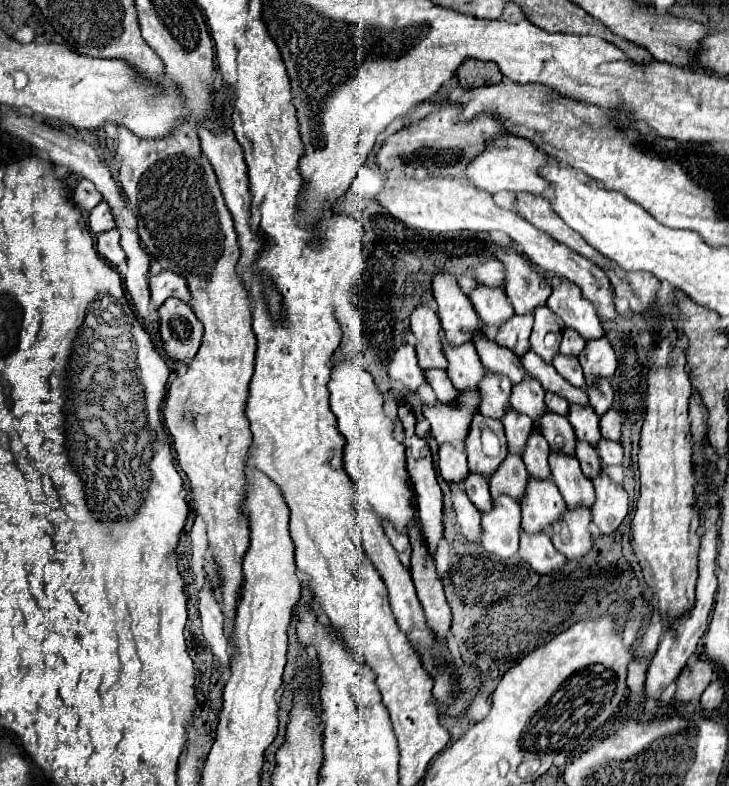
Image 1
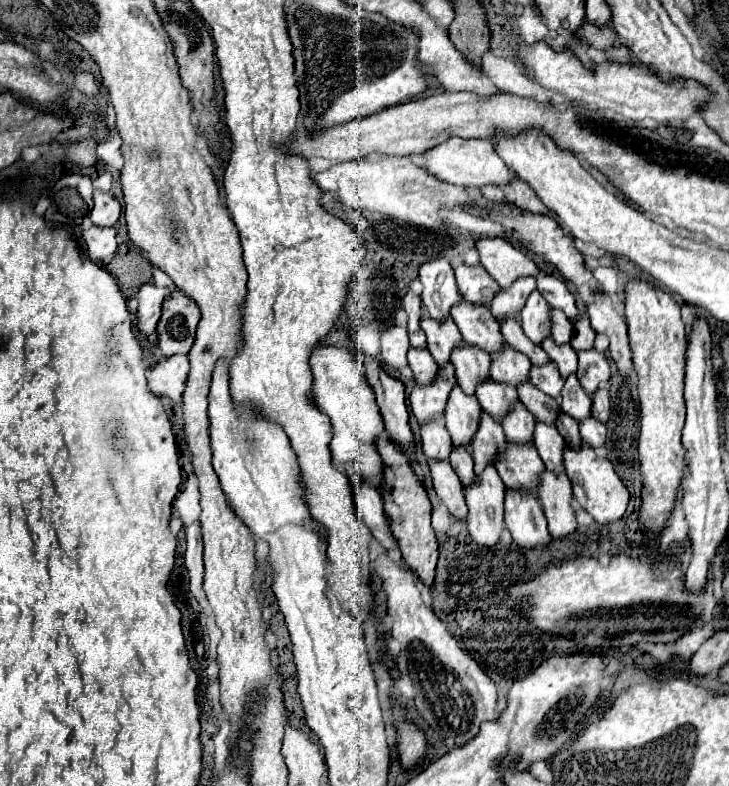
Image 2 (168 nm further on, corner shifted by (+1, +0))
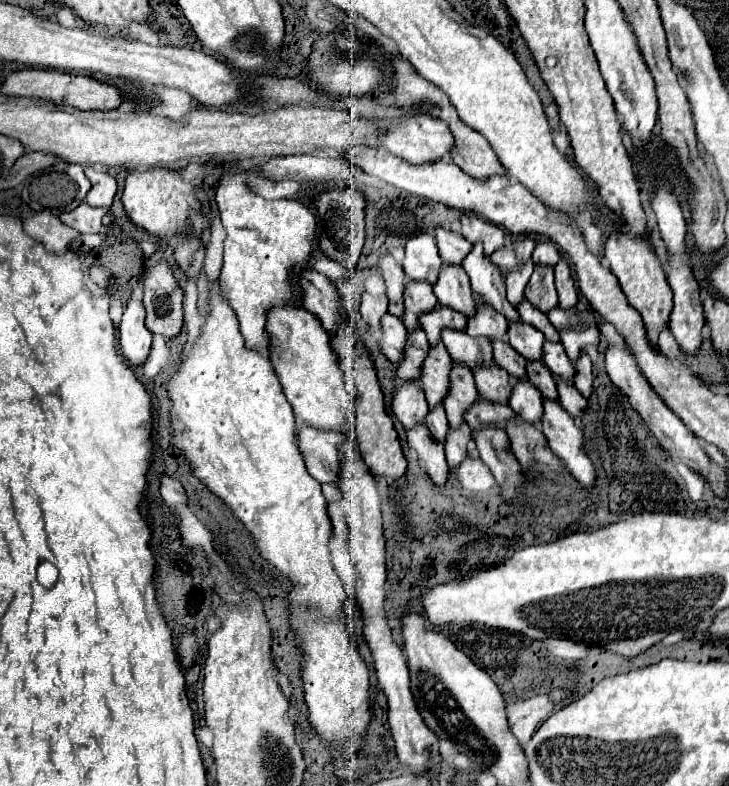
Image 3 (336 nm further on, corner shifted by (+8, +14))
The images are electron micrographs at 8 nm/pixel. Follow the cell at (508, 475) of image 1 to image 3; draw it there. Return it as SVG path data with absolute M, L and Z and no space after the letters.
M453 360L451 374L449 374L449 392L443 400L447 420L451 426L457 428L457 424L461 424L465 408L469 408L477 400L477 396L479 392L475 388L475 380L469 366Z

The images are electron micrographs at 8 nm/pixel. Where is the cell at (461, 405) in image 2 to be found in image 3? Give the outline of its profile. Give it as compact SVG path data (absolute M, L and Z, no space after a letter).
M437 342L435 346L429 346L427 358L421 366L421 384L423 392L427 396L429 408L433 404L439 404L445 398L445 392L449 388L449 368L451 368L451 356L445 352L445 346Z

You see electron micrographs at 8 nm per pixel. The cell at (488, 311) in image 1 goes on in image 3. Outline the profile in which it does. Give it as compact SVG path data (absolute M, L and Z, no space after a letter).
M435 228L435 238L437 238L439 256L447 264L461 264L461 260L469 254L469 248L473 248L473 244L465 240L465 236L445 228Z

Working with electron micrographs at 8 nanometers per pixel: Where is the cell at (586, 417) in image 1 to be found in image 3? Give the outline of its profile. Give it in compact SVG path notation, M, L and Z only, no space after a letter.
M543 342L543 362L555 376L573 380L573 362L565 356L565 350L559 342Z

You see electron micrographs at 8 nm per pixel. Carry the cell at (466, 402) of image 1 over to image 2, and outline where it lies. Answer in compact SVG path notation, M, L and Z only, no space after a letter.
M454 366L440 368L440 374L432 386L418 386L410 394L410 408L420 424L428 424L444 418L444 408L452 388L456 386Z

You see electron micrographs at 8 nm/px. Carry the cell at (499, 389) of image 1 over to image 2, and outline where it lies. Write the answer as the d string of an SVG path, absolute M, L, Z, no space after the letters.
M464 346L464 350L456 350L456 354L452 354L458 386L464 394L474 396L476 388L490 380L490 362L492 358L488 354L472 346Z

